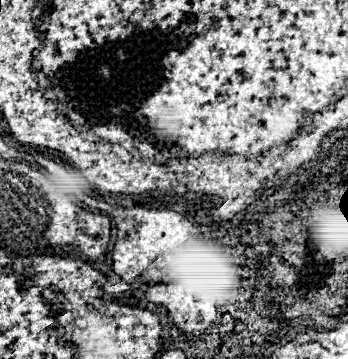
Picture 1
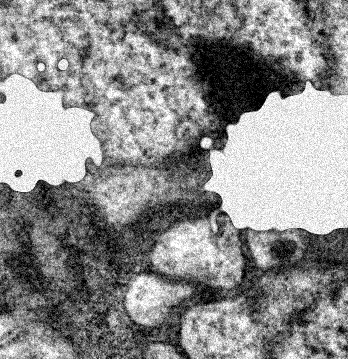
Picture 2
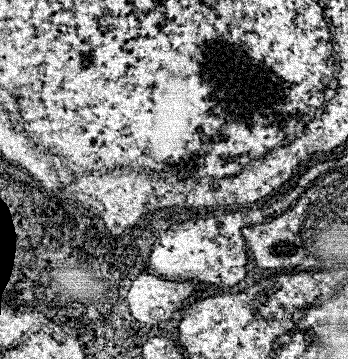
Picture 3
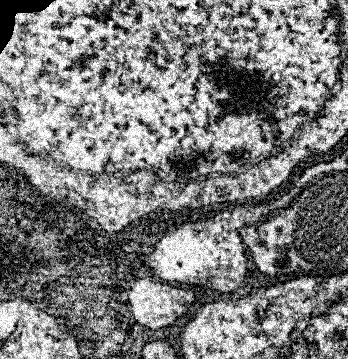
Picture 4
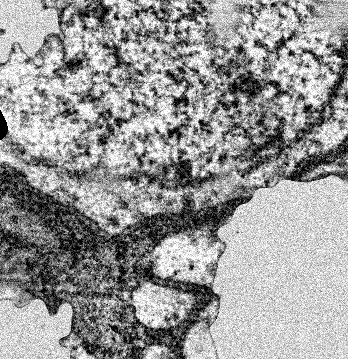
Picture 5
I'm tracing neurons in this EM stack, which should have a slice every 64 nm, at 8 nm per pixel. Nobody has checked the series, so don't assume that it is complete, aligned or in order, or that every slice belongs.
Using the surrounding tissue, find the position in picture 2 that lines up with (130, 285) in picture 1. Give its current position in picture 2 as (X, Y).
(208, 279)

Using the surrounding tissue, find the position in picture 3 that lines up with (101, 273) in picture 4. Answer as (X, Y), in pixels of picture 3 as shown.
(105, 275)

